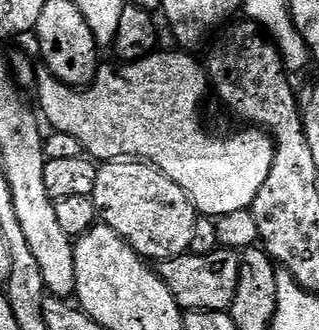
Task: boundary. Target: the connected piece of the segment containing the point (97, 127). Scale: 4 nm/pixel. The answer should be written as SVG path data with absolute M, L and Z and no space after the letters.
M159 50L143 60L120 63L120 68L104 63L96 72L95 80L84 89L63 84L49 69L40 67L37 72L38 111L46 123L48 120L52 124L50 127L54 131L73 134L73 138L81 142L84 153L96 161L134 158L160 168L166 176L173 178L173 182L177 182L177 186L181 186L181 190L185 190L196 213L218 218L233 214L233 210L248 210L261 186L265 186L269 170L273 170L275 141L254 126L244 127L244 132L235 132L232 136L210 136L203 129L203 120L199 117L203 95L209 92L209 77L204 65L200 61L198 64L191 57L194 55L186 51L174 51Z

